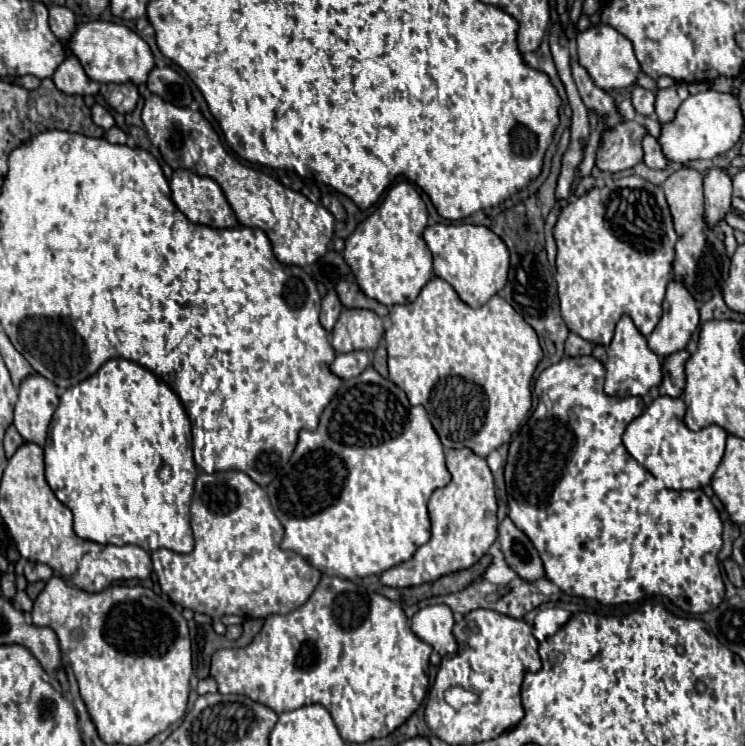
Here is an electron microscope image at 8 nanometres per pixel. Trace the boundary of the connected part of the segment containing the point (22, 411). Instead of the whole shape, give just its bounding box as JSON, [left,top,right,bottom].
[15,373,59,445]

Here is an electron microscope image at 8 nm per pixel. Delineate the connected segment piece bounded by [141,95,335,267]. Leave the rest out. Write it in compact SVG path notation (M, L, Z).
M151 95L145 99L141 117L151 143L161 151L163 159L173 169L187 167L197 175L217 181L239 223L245 227L263 229L271 239L275 257L283 265L305 267L325 255L327 245L333 237L333 215L323 205L311 203L303 193L297 193L281 185L277 179L239 163L239 159L227 153L219 141L217 131L199 111L191 111L189 107L175 107L171 103L165 103L159 95Z

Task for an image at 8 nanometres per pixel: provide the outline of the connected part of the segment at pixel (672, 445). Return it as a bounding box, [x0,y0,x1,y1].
[623,395,727,489]

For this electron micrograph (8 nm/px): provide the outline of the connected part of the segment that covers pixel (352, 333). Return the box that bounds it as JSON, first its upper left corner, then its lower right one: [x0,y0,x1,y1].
[331,309,383,353]

